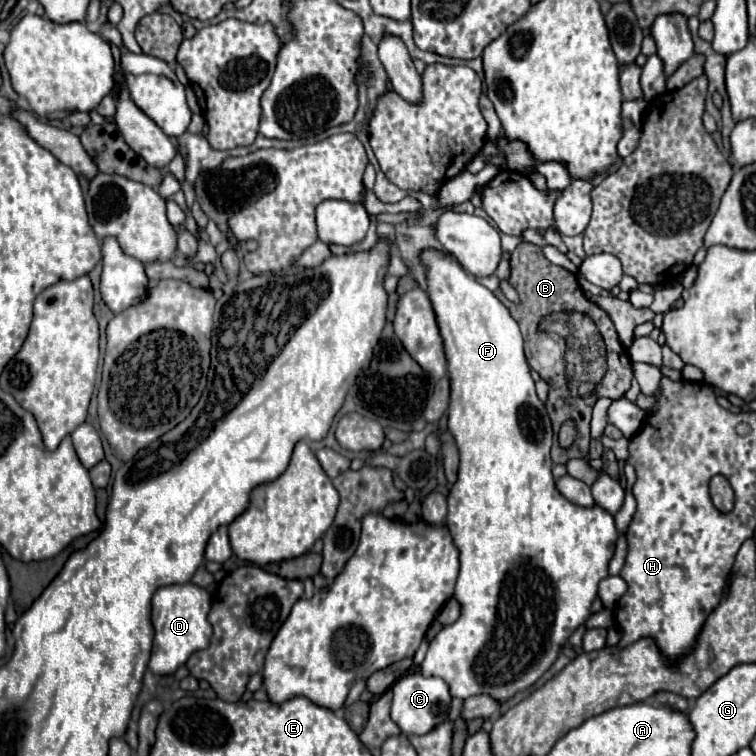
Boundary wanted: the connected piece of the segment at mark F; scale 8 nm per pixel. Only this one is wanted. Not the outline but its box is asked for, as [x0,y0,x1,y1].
[392,249,618,703]

